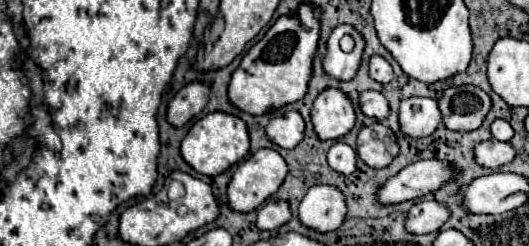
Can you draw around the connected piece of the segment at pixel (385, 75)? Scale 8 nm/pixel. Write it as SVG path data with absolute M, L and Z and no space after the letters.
M372 56L370 58L370 76L380 84L388 84L394 78L390 62L384 60L382 56Z

